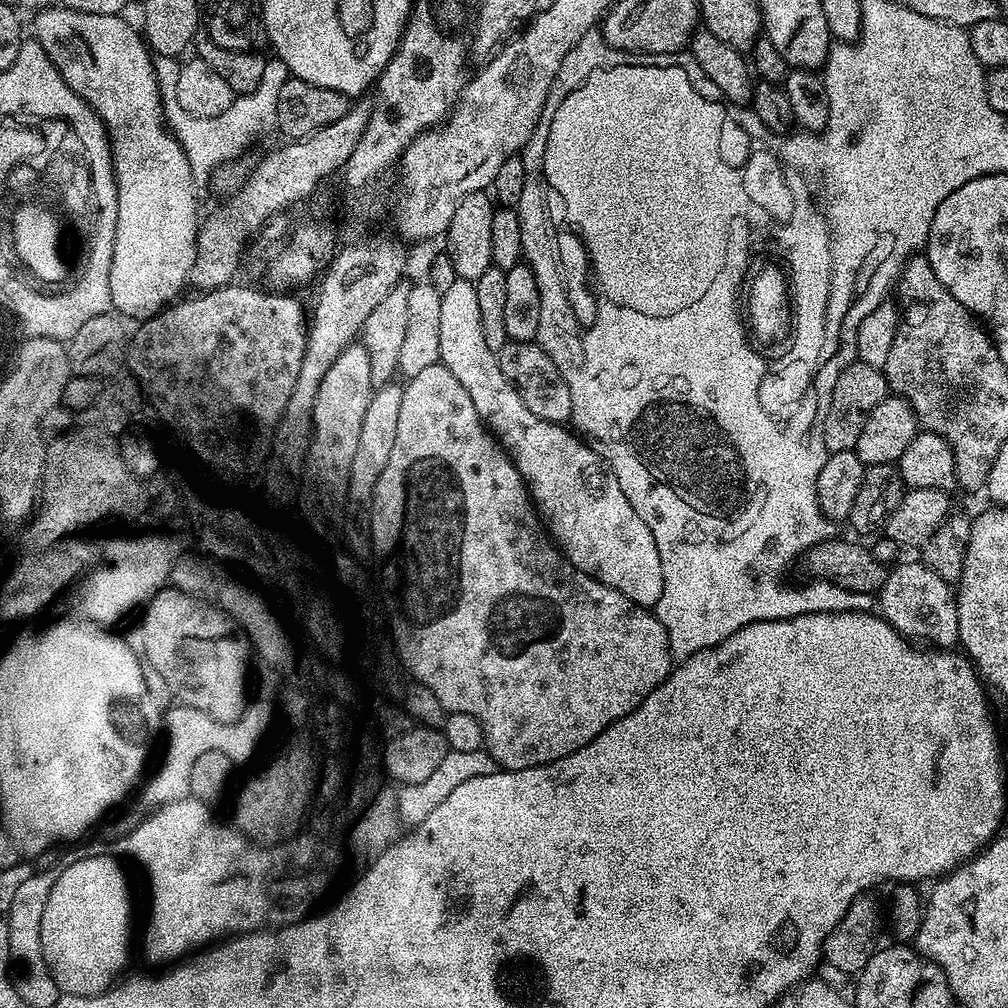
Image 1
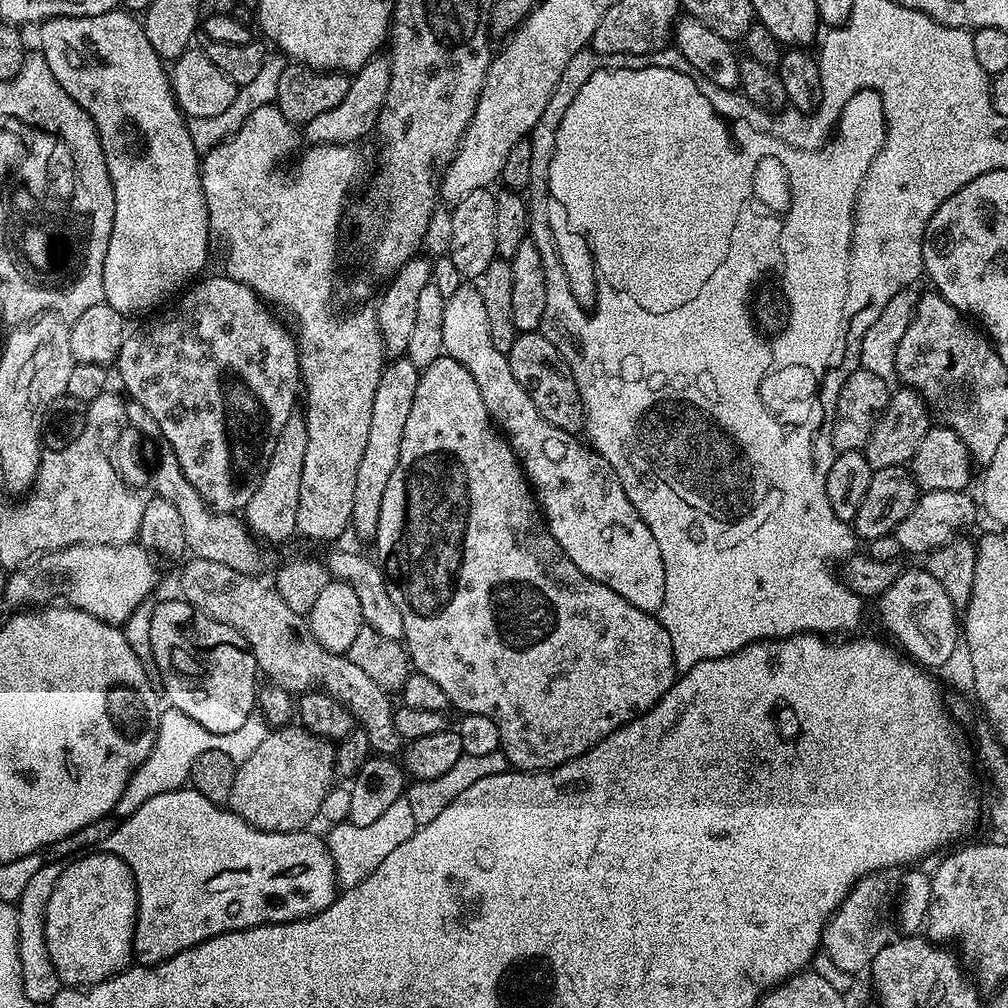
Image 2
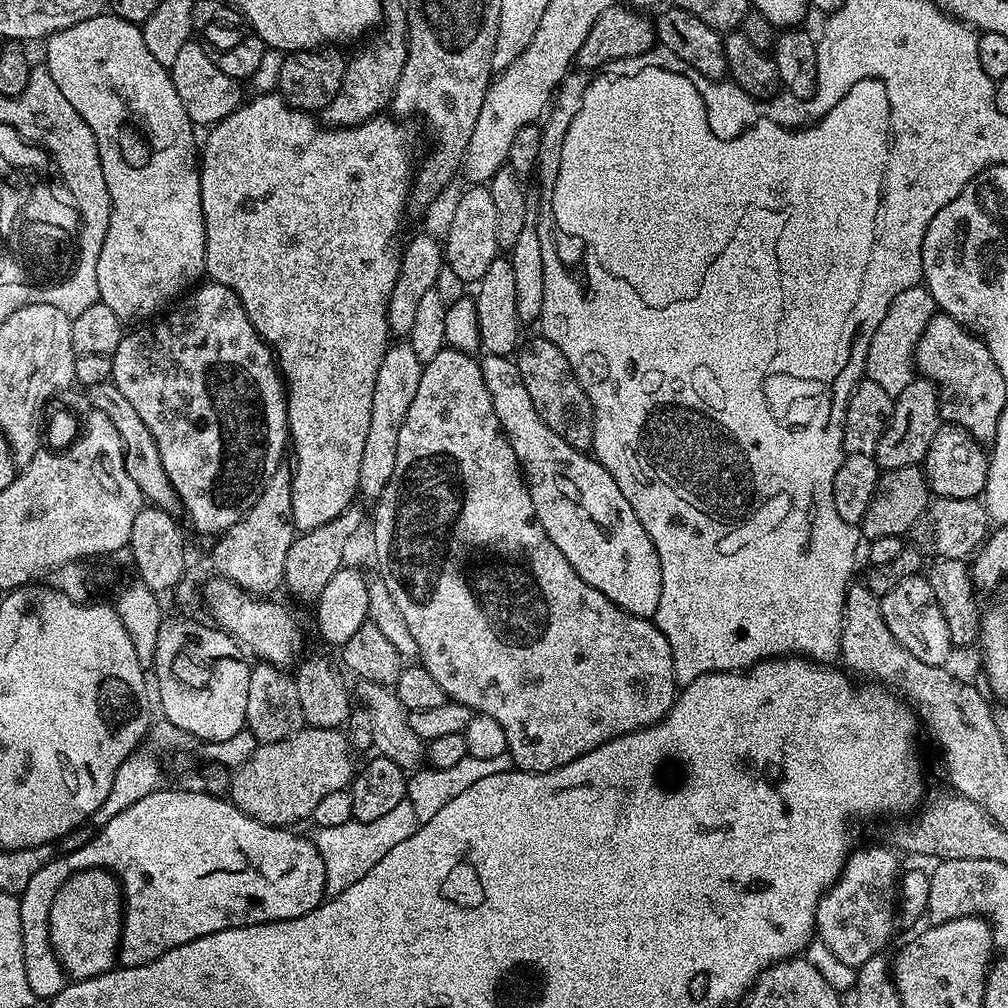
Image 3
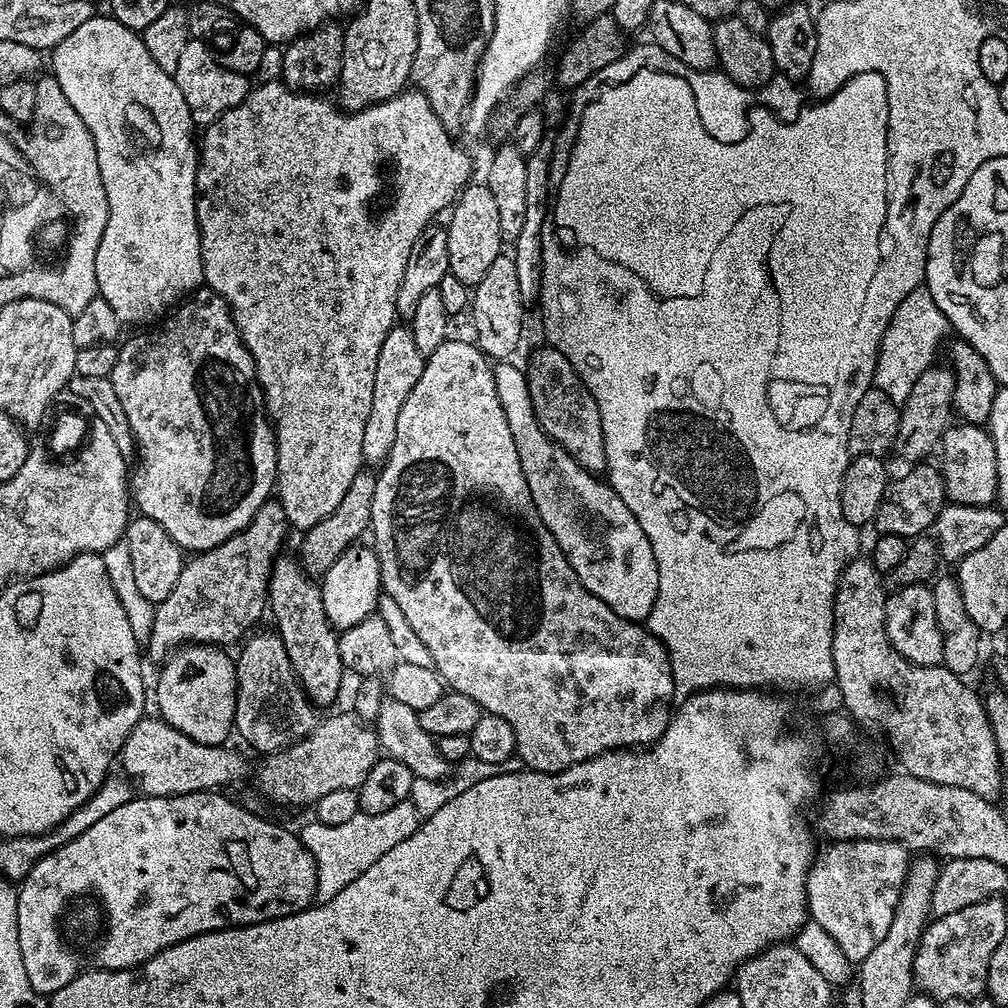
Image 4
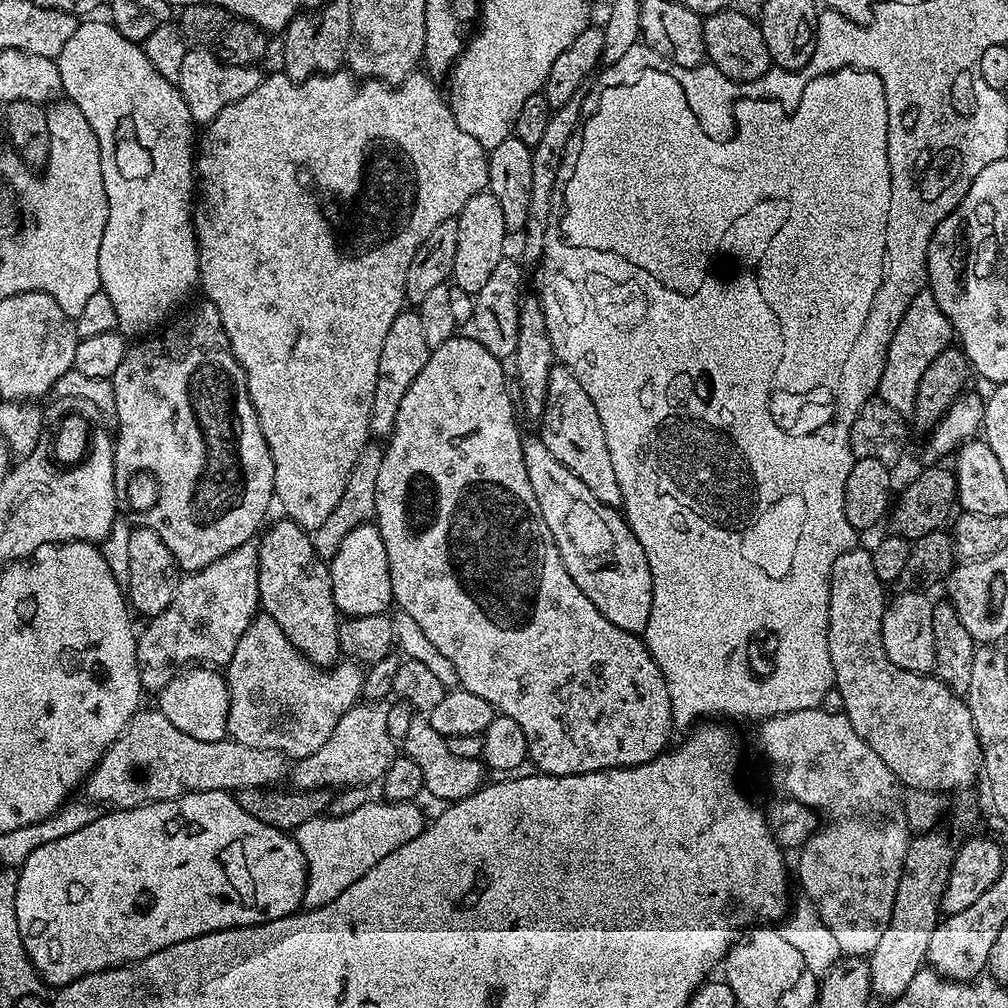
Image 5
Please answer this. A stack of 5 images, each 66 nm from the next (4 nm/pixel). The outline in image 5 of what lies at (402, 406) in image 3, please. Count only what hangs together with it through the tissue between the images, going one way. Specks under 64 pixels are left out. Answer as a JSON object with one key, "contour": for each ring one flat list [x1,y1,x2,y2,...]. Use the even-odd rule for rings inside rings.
{"contour":[[419,311,399,312,394,322,390,322,386,342,382,342,382,358,378,358,378,382,374,386,374,402,370,406,370,426,368,427,373,437,391,436,398,406,402,406,402,398,406,398,406,390,410,390,410,382,414,382,414,378,422,374,422,366,426,366,429,351,426,334,422,331,422,318]]}

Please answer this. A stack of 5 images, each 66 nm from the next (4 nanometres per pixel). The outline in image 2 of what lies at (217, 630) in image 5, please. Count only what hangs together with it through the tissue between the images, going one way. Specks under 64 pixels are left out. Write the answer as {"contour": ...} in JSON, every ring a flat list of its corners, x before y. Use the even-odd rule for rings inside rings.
{"contour":[[293,410,290,418,286,418,286,426,282,426,282,434,278,434,278,442,274,442,274,454,270,454,270,462,266,462,266,474,262,474,258,490,254,490,250,502,246,502,242,510,249,532,261,541,280,544,297,535,298,490,302,488,302,465,306,462,307,441,303,415]]}

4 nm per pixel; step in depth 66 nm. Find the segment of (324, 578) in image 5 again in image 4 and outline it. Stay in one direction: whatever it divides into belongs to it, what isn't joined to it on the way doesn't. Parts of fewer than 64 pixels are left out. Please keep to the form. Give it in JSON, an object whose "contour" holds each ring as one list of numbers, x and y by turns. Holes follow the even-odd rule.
{"contour":[[295,555,276,557,272,576,268,579,268,608,274,616,277,635,286,646,292,669,308,699,318,708,330,705,337,698,342,678,346,676,339,657,338,634,326,618,319,583,309,576]]}

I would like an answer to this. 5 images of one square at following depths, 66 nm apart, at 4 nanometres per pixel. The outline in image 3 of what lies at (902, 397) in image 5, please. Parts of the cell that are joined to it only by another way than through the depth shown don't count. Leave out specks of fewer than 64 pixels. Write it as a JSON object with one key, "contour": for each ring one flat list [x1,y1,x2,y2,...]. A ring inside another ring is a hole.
{"contour":[[919,284,909,290,902,290,894,301,890,302,885,317,875,328,870,346,867,347,864,372,867,379,877,382,878,386,893,398,906,390,906,386,915,379,916,346,936,311,933,296,925,286]]}

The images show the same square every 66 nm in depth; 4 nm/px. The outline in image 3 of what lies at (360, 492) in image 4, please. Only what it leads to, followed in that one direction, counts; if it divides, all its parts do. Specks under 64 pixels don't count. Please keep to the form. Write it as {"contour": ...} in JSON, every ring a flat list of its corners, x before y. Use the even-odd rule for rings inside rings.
{"contour":[[359,506,342,510,338,518,326,522,326,526,318,526,309,532,301,532,293,540,290,550,286,550,286,570,283,587,288,588,292,596,297,596,302,603,311,605,319,600,322,590,326,590,326,582,334,578,334,574,345,563,344,551,348,543,356,536,356,531,366,524,364,512]]}

